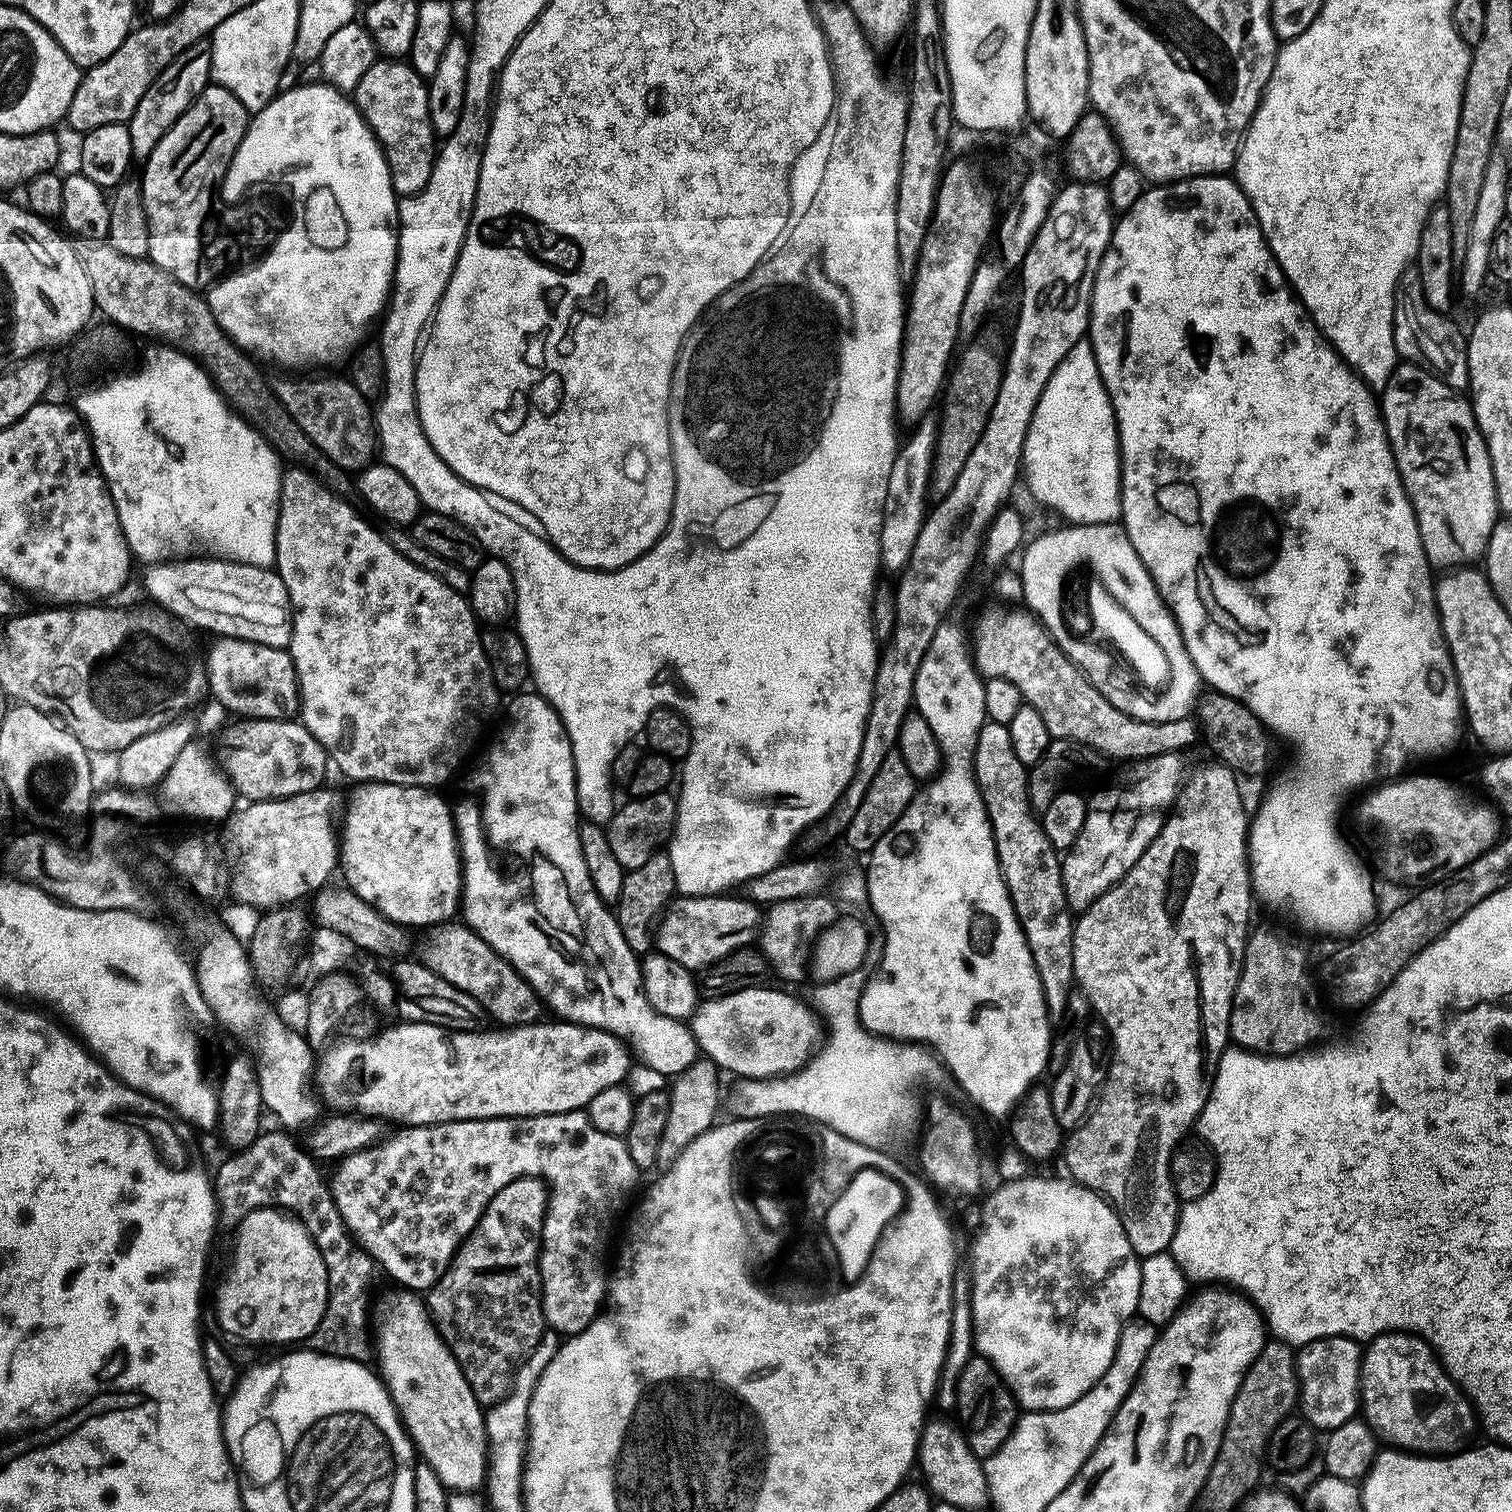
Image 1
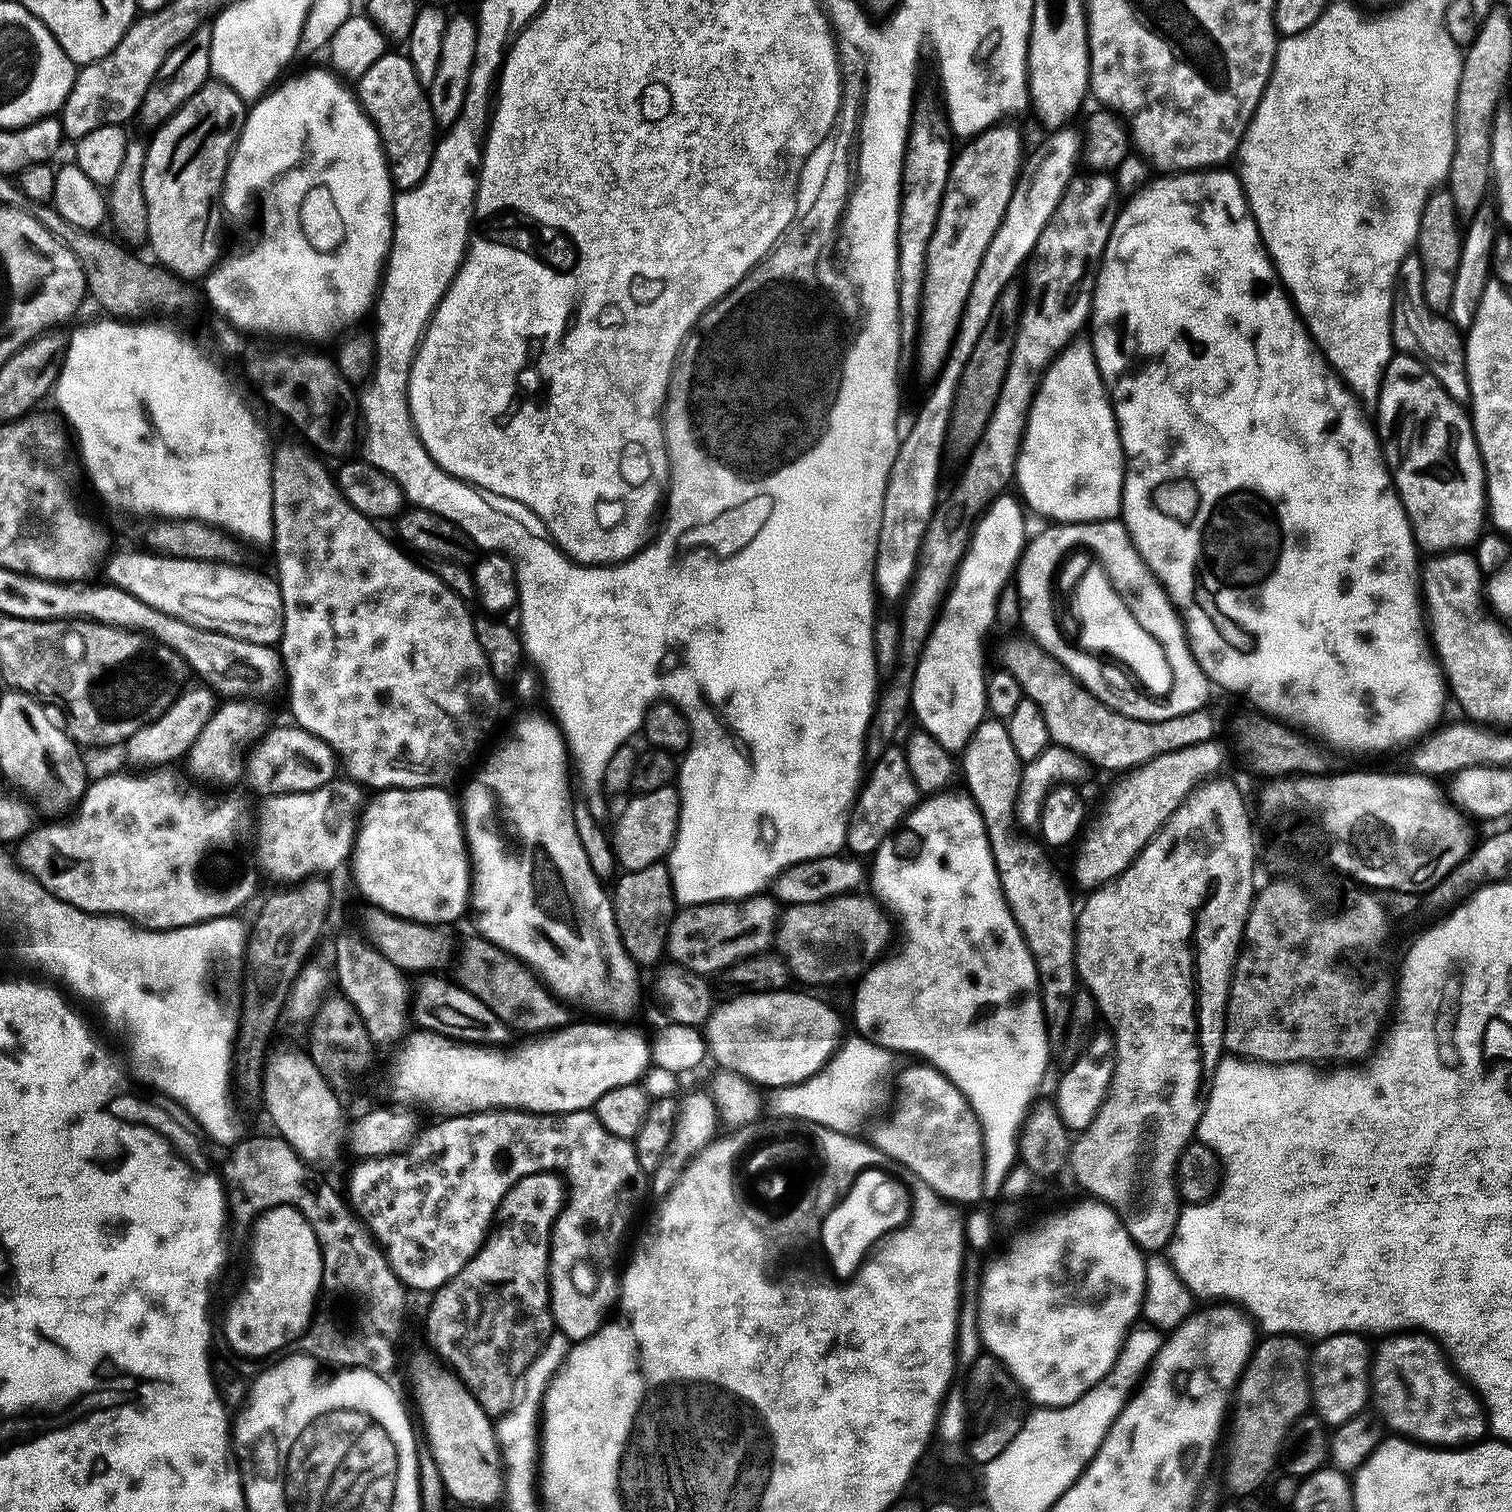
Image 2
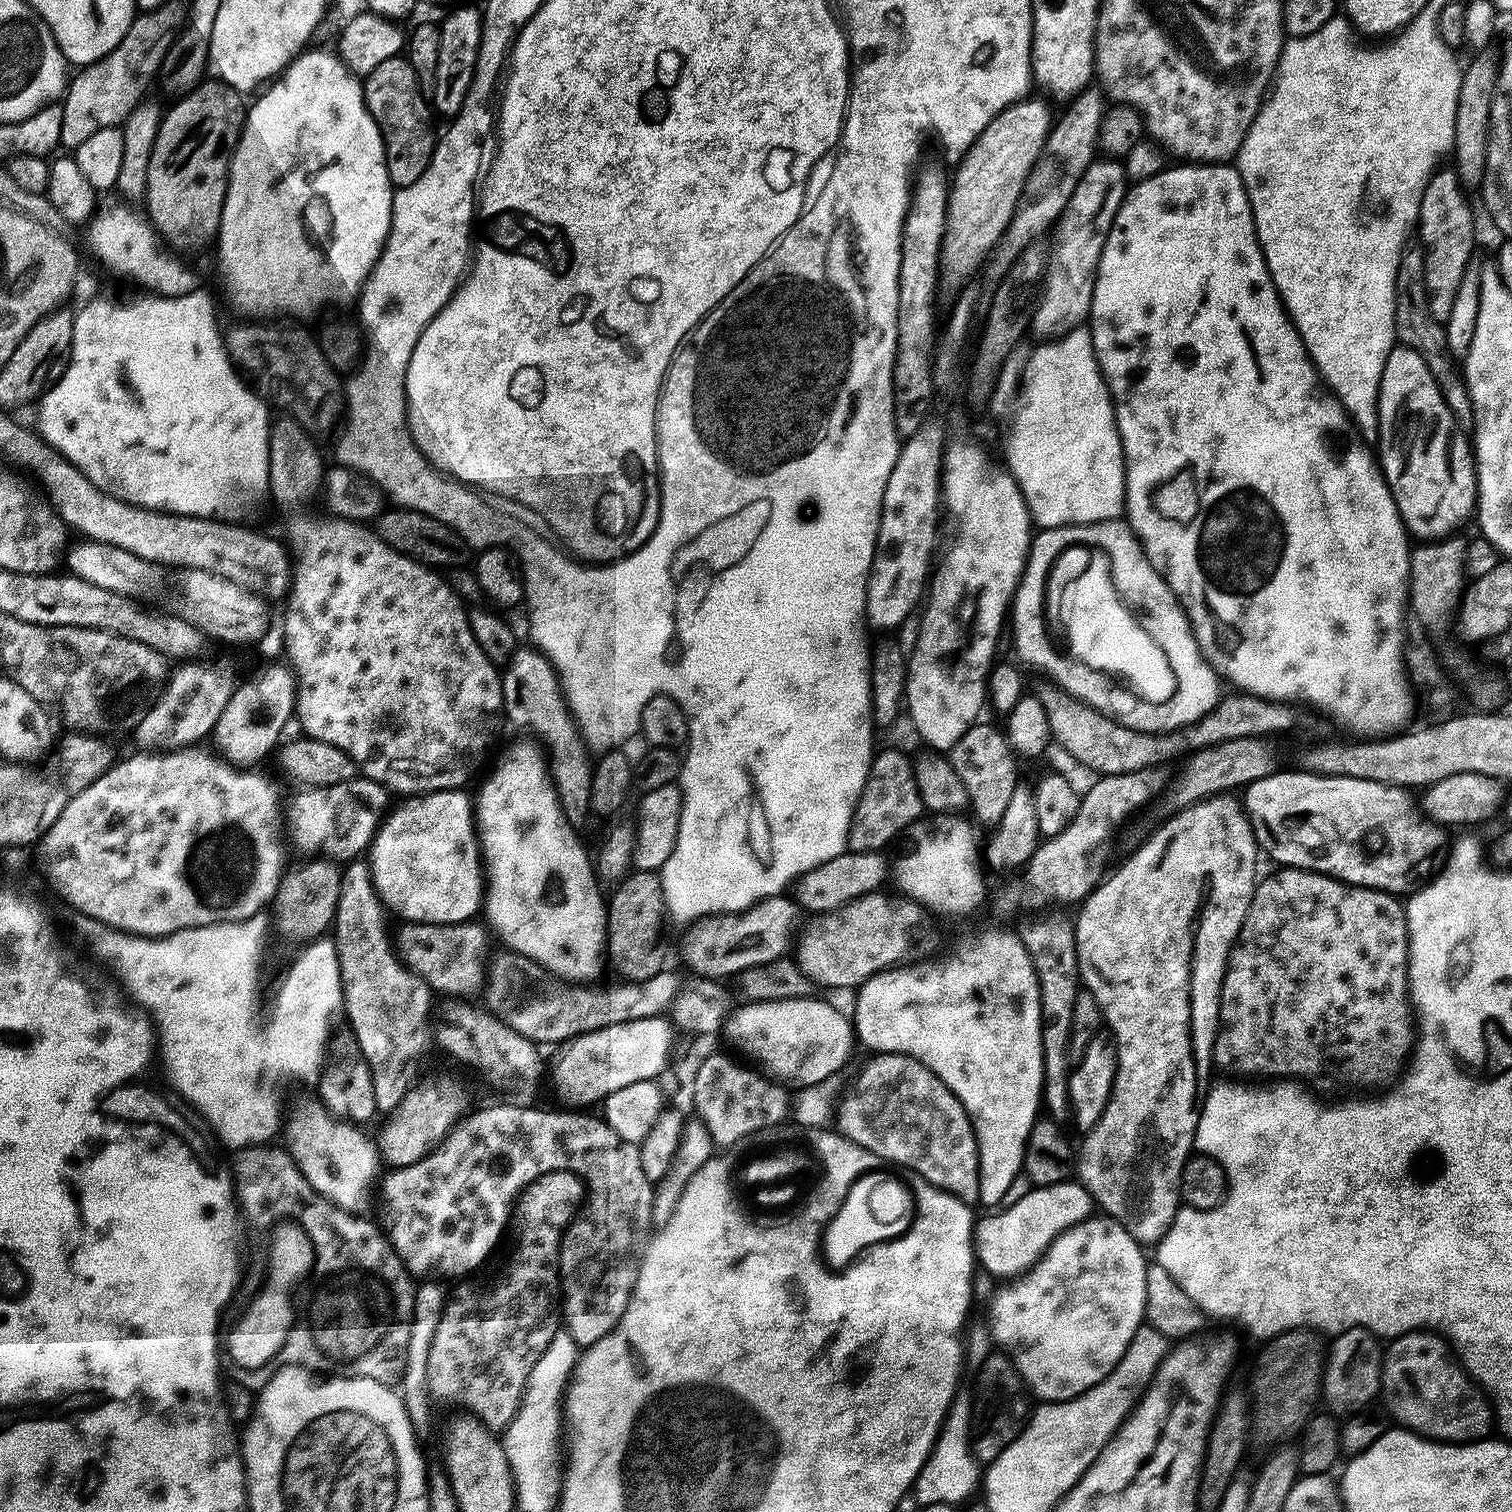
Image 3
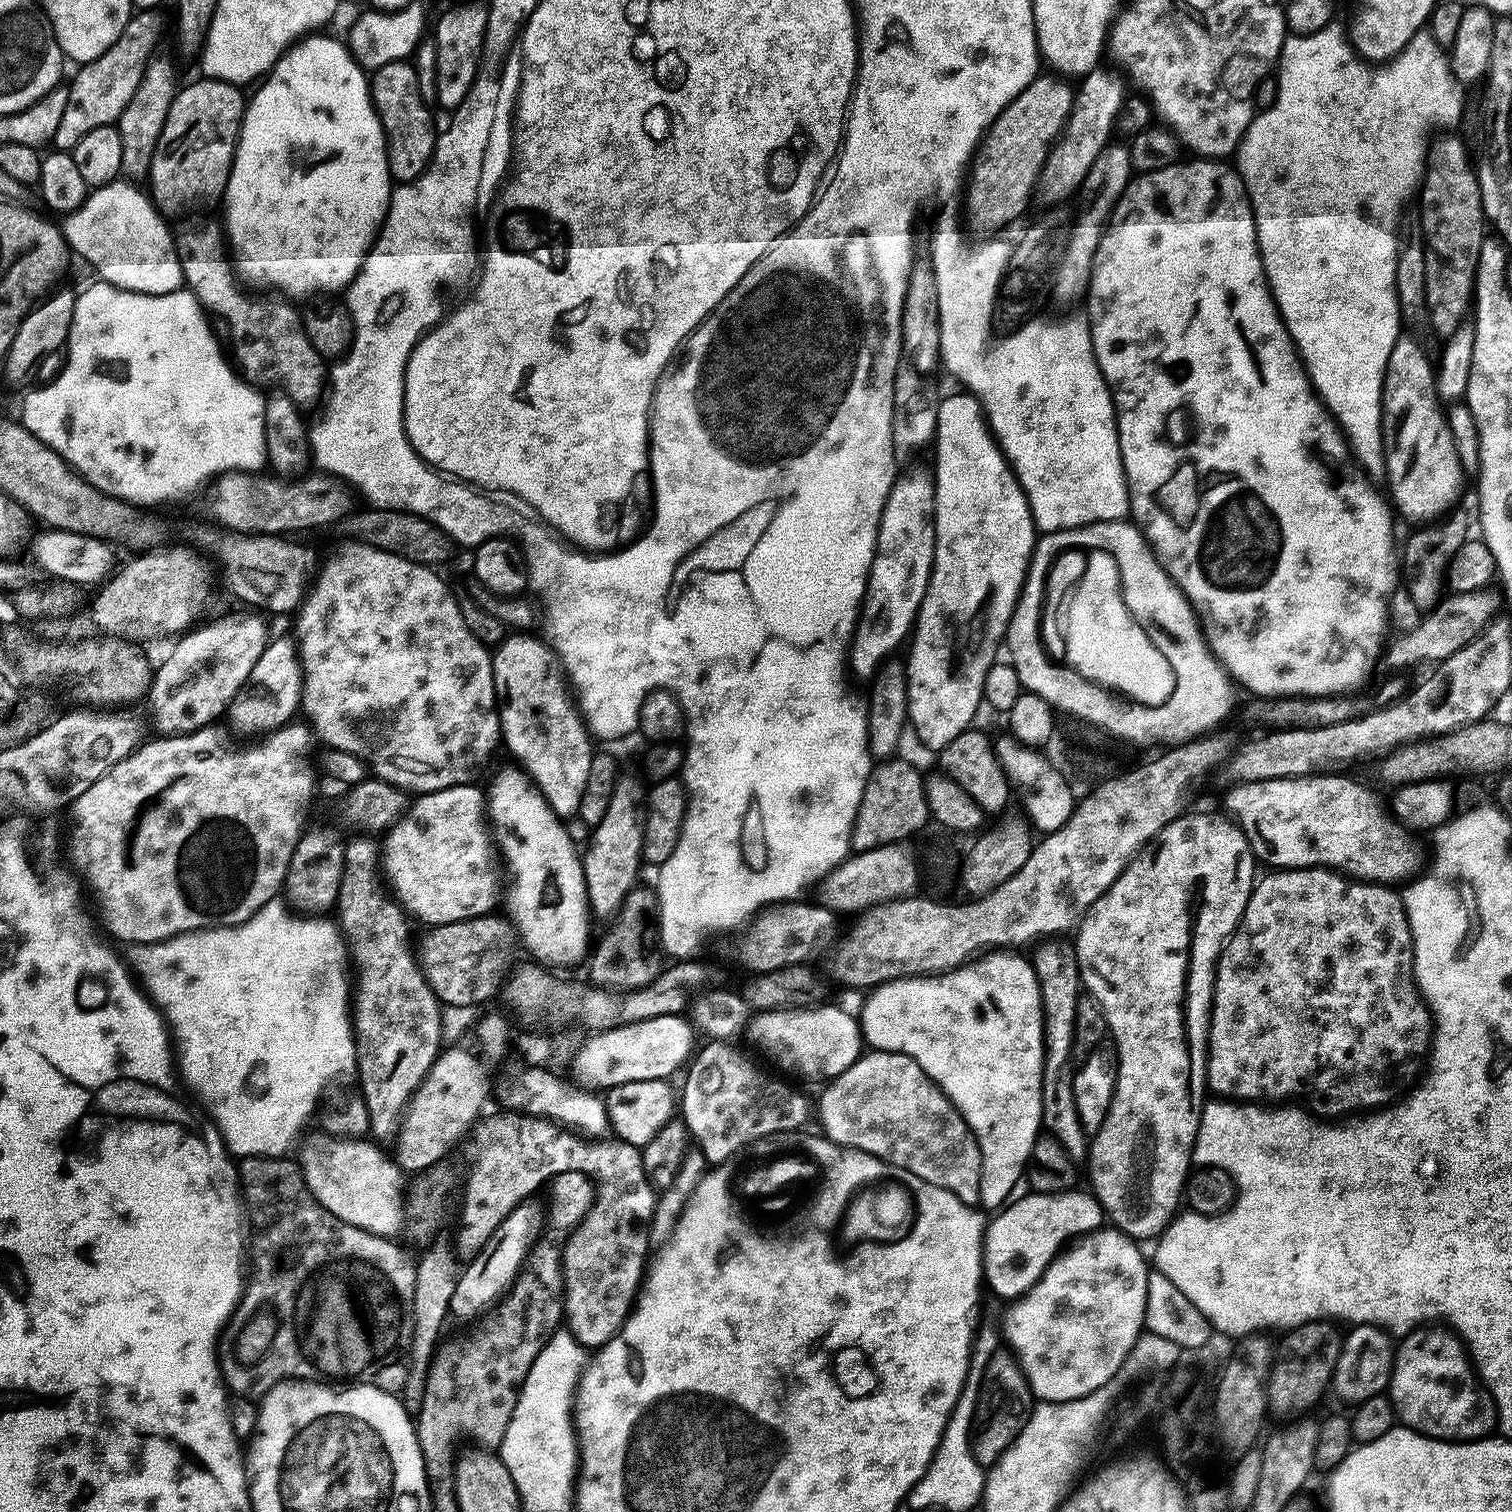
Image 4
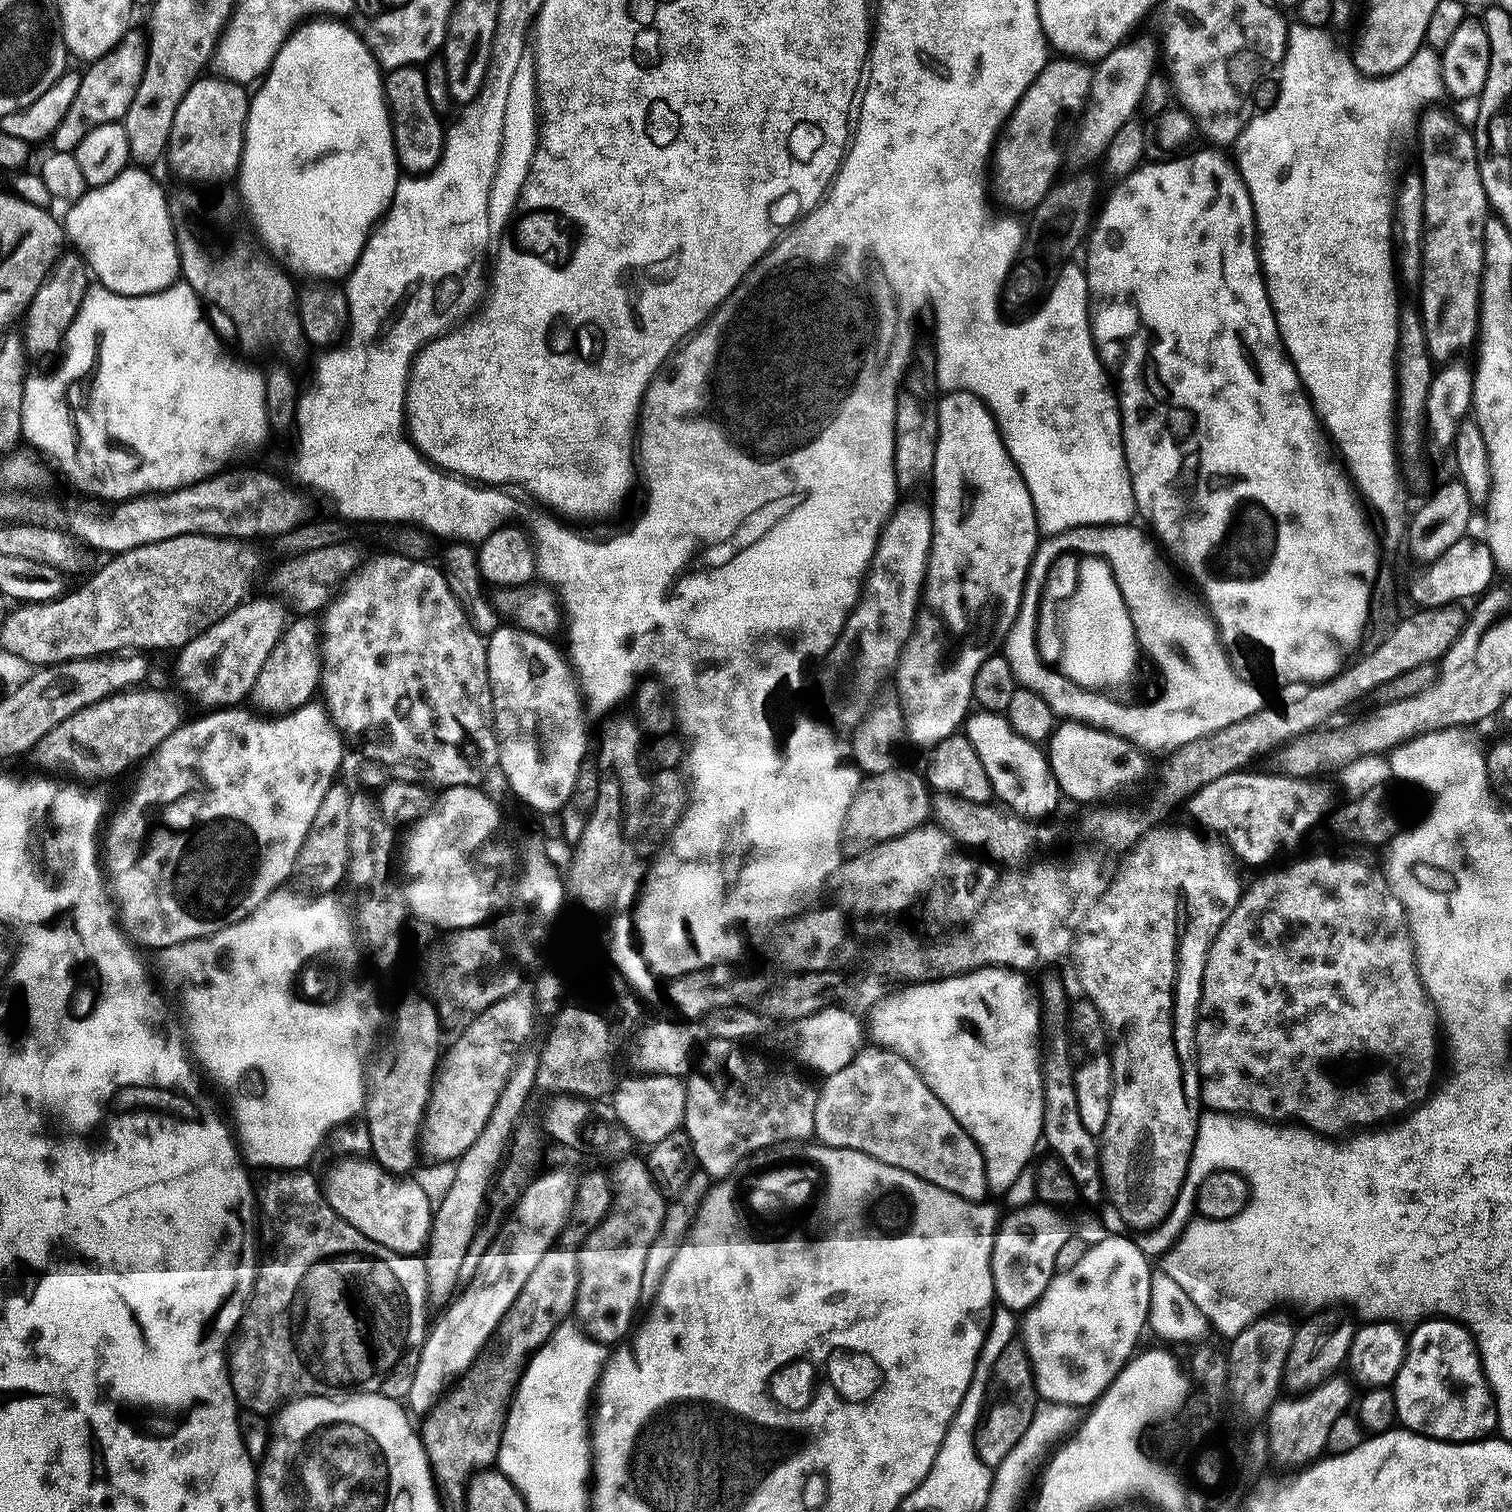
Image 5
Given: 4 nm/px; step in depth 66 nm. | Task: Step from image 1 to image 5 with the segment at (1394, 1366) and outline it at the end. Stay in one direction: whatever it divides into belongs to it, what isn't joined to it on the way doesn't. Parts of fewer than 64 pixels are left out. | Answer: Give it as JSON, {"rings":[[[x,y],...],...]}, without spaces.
{"rings":[[[1447,1318],[1421,1320],[1411,1332],[1406,1340],[1404,1361],[1394,1381],[1397,1421],[1407,1431],[1416,1432],[1419,1436],[1429,1436],[1431,1440],[1446,1440],[1453,1444],[1466,1444],[1491,1437],[1498,1428],[1496,1398],[1492,1395],[1488,1379],[1484,1377],[1480,1351],[1476,1349],[1476,1339],[1471,1332],[1463,1324]]]}

